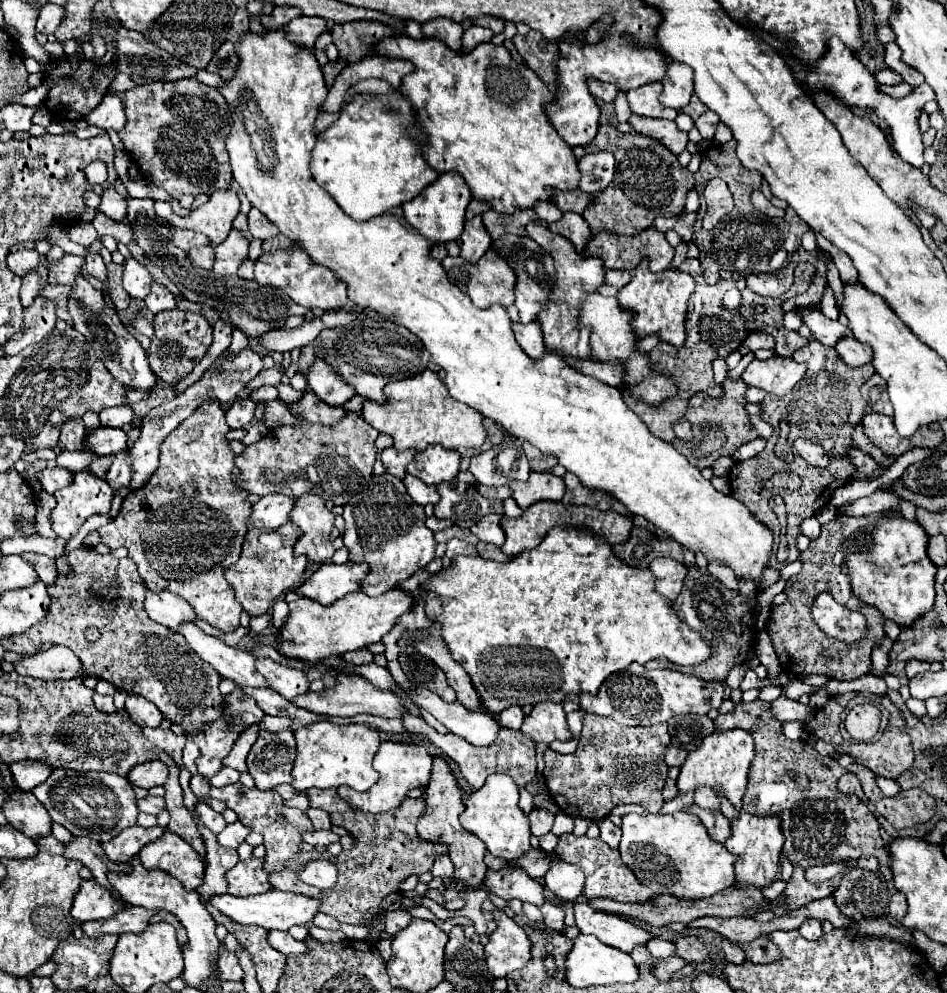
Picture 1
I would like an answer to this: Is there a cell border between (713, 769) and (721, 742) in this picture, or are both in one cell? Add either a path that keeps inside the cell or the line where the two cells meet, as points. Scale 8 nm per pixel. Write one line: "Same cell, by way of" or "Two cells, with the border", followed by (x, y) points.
Same cell, by way of (718, 762)

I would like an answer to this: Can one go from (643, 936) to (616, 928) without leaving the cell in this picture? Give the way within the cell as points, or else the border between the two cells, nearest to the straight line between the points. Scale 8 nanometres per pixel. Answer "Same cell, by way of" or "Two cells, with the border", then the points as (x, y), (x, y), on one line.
Same cell, by way of (630, 935)

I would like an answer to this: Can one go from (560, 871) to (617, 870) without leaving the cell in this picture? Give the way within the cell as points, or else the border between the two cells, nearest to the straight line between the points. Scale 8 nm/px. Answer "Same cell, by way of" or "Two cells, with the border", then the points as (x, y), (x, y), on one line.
Two cells, with the border (553, 856), (572, 863), (583, 871), (585, 874), (583, 894)

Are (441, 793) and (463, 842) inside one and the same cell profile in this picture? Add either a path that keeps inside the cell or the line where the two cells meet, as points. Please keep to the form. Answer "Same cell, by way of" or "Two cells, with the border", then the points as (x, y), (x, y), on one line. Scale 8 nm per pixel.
Same cell, by way of (452, 838)

